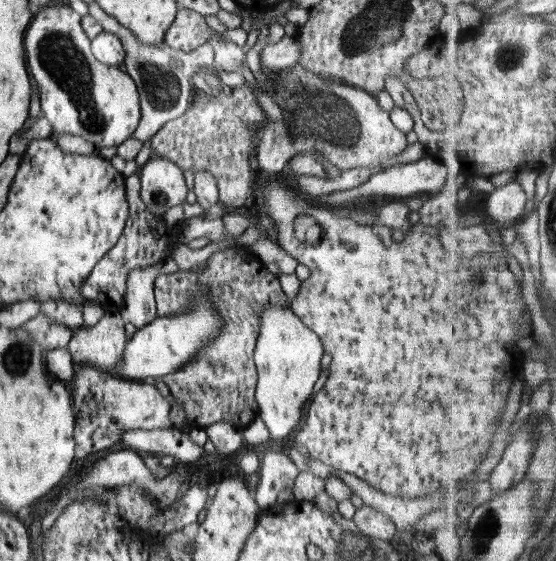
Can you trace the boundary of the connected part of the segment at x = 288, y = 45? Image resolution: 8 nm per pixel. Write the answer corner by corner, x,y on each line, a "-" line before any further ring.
285,35
278,43
266,45
260,51
262,70
267,73
296,65
300,59
302,44
294,40
294,37

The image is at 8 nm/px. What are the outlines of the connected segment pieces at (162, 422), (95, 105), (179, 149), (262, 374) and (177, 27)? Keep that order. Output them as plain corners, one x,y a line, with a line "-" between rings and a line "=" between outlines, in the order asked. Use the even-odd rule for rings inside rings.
92,366
76,367
71,384
75,459
83,459
89,454
109,449
122,440
122,433
126,430
176,428
188,431
192,426
186,418
184,406
175,402
171,394
161,396
155,385
126,380
114,375
112,371
107,372
-
183,423
188,427
184,427
=
46,6
45,8
42,8
41,11
38,11
38,13
33,15
27,30
25,31
23,41
28,60
28,68
30,68
30,74
34,76
34,80
36,80
36,84
38,85
38,89
40,91
40,103
44,117
50,121
50,126
52,127
52,134
49,138
56,141
58,133
60,133
60,135
62,135
62,133
66,133
74,136
81,136
82,138
88,140
88,142
95,144
98,149
112,148
112,146
117,147
128,137
132,136
132,133
136,130
136,127
140,122
141,107
139,102
139,93
137,92
138,88
131,76
126,74
126,71
123,72
118,66
108,66
106,64
102,64
100,60
96,60
90,48
91,40
88,39
86,34
83,32
81,19
82,16
80,16
78,12
74,12
74,10
69,6
=
245,84
234,87
230,90
224,86
221,86
216,90
218,90
218,94
216,94
216,96
208,96
200,90
200,85
195,88
195,92
192,95
192,101
190,102
189,108
186,110
186,113
184,113
182,116
179,116
178,118
168,121
152,138
150,138
152,156
168,159
174,162
174,164
177,164
178,167
180,167
182,170
186,169
193,172
208,171
212,173
212,176
214,176
214,178
216,179
217,188
219,190
219,202
223,204
223,206
243,208
246,200
248,200
248,196
252,194
253,178
250,175
250,154
256,154
257,152
259,143
259,129
262,129
262,127
264,127
264,121
266,121
267,114
265,114
265,112
260,108
255,92
=
268,306
260,312
260,328
253,359
258,372
256,402
270,438
288,438
300,424
302,412
320,378
320,360
324,346
319,336
287,306
=
184,9
177,12
175,22
165,35
165,44
182,52
190,52
216,35
218,32
208,27
204,16

